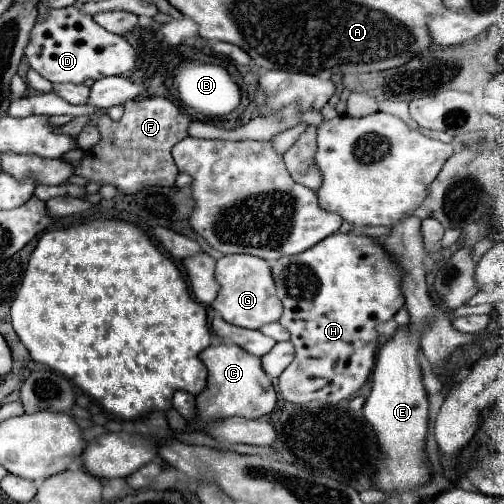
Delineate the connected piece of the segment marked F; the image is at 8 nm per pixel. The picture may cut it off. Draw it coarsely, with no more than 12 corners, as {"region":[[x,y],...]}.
{"region":[[164,97],[132,99],[120,121],[74,117],[74,141],[100,141],[72,163],[90,183],[120,193],[172,187],[172,147],[190,117]]}

